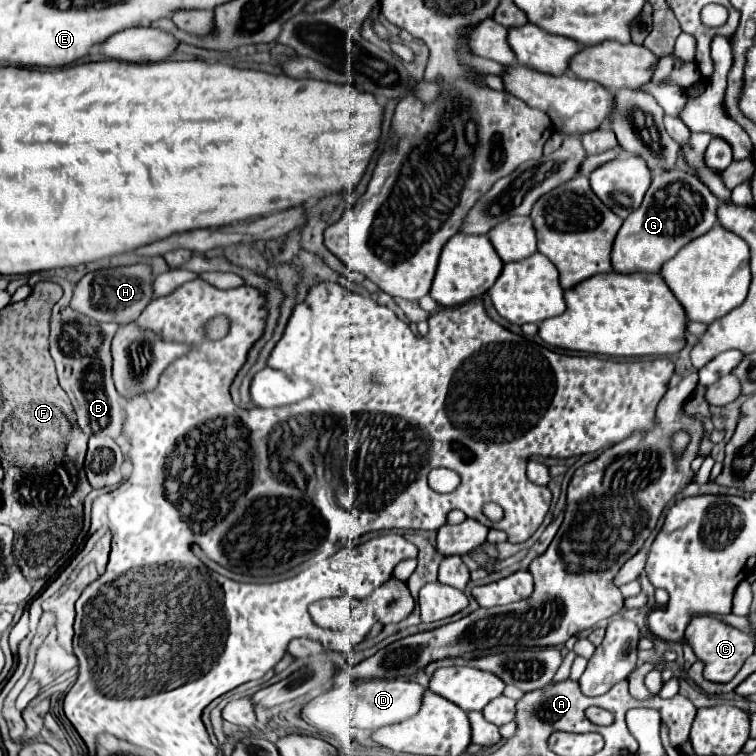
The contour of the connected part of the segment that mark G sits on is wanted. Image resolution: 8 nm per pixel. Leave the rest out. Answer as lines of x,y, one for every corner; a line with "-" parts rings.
673,170
673,172
661,172
653,176
653,182
645,194
643,204
623,222
615,244
613,244
613,252
611,252
611,264
615,272
621,274
635,274
635,272
661,272
661,266
671,260
683,246
687,246
687,242
703,236
705,232
709,232
715,224
717,224
717,208
719,208
719,200
715,198
715,194
699,180
697,174
685,172
685,170

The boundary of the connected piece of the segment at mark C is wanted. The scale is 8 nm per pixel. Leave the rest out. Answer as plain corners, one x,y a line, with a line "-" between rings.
699,616
693,618
685,630
685,642
693,648
697,660
705,664
703,678
709,682
729,682
743,666
743,662
753,654
753,640
751,636
743,634
741,630
711,618
711,616

